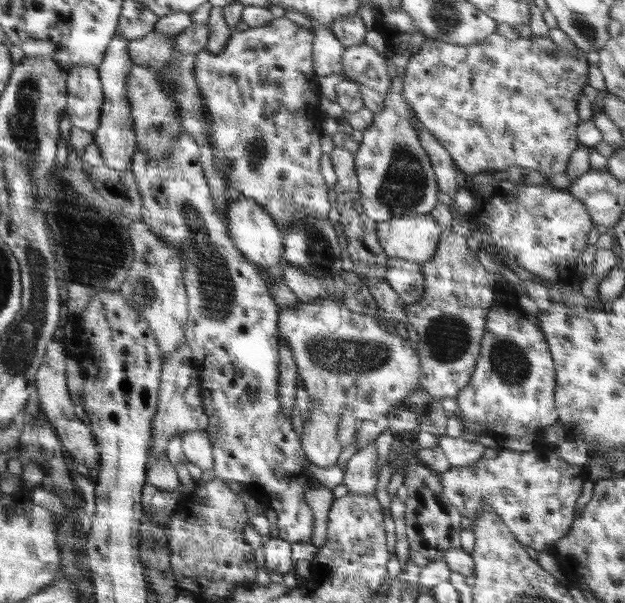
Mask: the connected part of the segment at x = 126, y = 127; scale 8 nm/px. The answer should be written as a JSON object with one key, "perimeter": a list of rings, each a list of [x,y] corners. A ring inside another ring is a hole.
{"perimeter":[[[122,35],[113,37],[104,61],[98,67],[98,74],[104,90],[104,103],[101,107],[99,128],[95,133],[94,143],[101,150],[101,157],[105,166],[117,171],[126,171],[132,168],[136,146],[136,126],[133,125],[132,103],[128,99],[128,75],[132,69],[132,58],[128,54],[128,41]]]}

